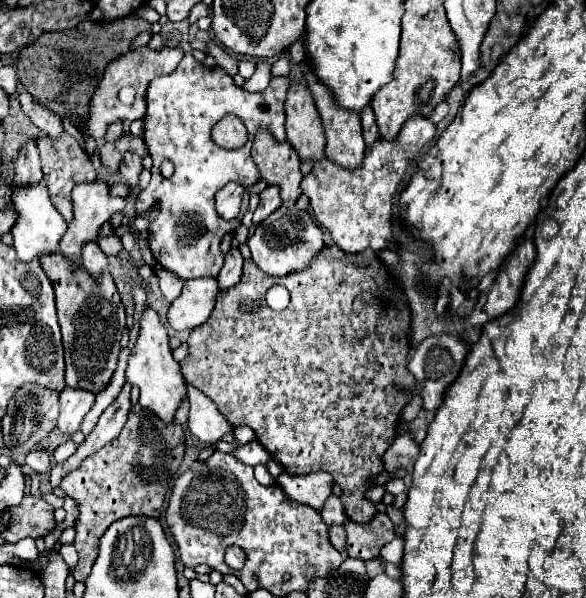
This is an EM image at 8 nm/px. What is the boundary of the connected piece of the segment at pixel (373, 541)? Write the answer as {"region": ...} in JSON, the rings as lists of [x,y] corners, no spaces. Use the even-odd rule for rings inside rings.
{"region":[[[376,514],[366,524],[346,520],[344,528],[346,528],[346,552],[350,558],[358,560],[370,560],[380,556],[380,548],[396,538],[394,526],[386,514]]]}

